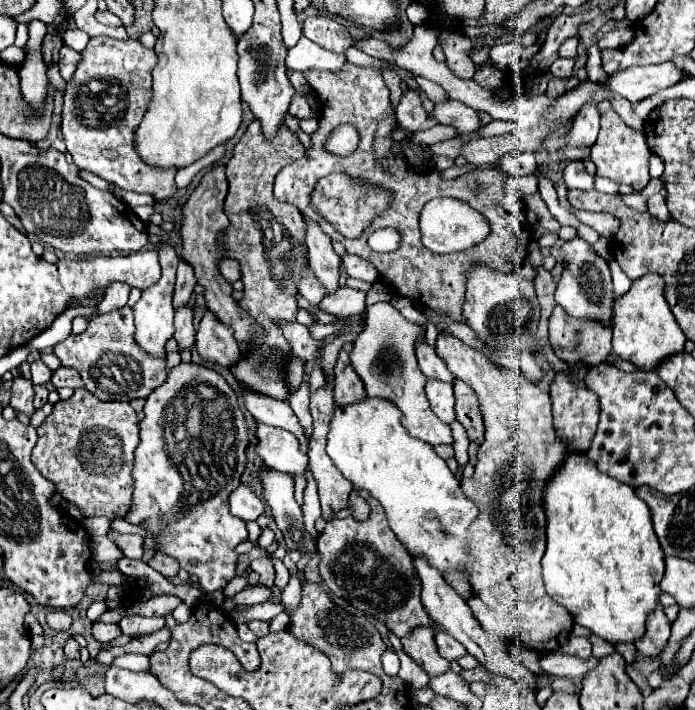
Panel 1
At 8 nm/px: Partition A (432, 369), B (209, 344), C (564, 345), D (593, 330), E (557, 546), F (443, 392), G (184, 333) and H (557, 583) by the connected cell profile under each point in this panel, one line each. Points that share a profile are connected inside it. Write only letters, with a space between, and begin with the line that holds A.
A
B
C D
E H
F
G

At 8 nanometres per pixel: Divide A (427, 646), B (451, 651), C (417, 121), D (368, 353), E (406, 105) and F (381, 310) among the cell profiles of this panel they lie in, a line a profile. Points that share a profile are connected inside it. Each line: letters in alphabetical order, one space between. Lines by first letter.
A
B
C E
D F

